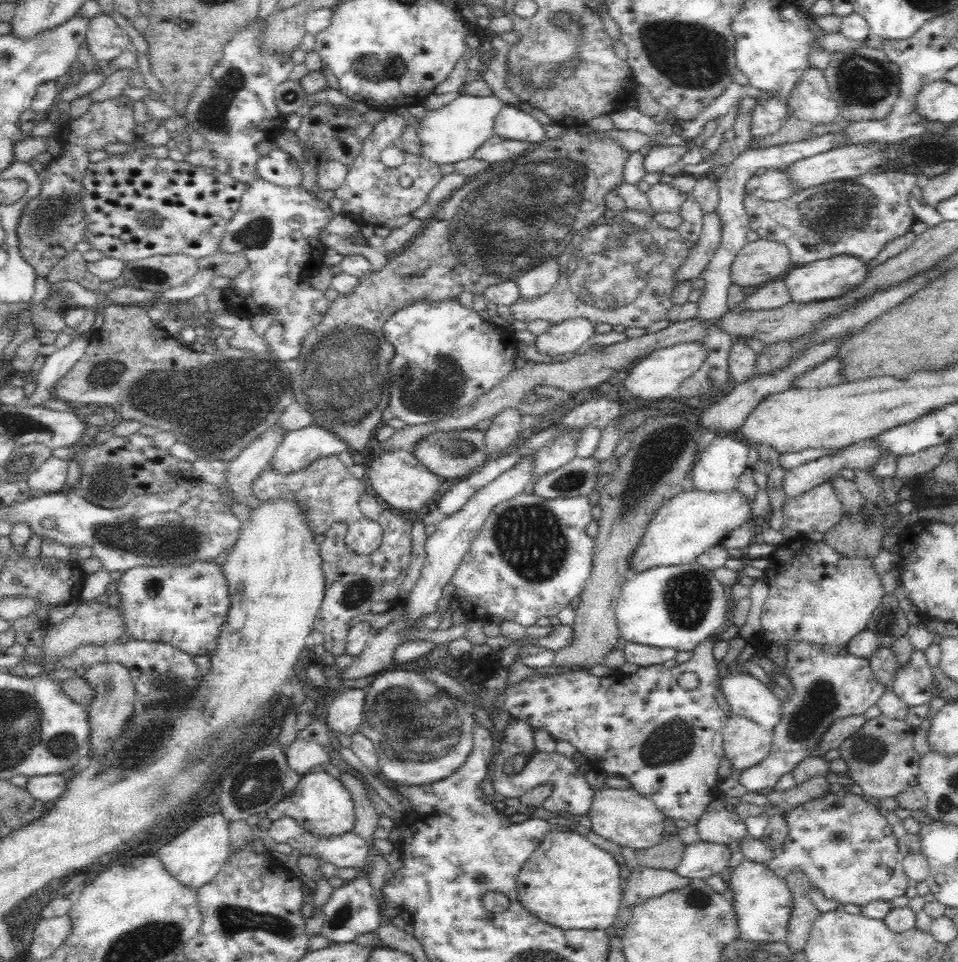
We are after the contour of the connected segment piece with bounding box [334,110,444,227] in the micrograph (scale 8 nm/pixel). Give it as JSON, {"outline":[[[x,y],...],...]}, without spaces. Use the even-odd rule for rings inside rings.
{"outline":[[[392,110],[384,120],[375,124],[372,133],[362,141],[362,150],[349,167],[344,182],[334,190],[334,196],[343,202],[341,214],[360,227],[382,227],[393,218],[414,214],[416,210],[420,210],[431,190],[444,176],[440,165],[404,149],[402,132],[408,123],[403,111]],[[391,146],[404,152],[406,160],[401,166],[386,167],[381,162],[382,151]]]}

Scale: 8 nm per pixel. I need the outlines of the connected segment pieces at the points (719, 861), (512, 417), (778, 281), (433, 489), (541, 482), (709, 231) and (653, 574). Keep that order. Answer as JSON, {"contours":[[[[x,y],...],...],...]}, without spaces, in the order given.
{"contours":[[[[696,842],[684,848],[682,860],[674,868],[676,874],[692,879],[717,879],[728,862],[730,862],[730,848],[724,844],[709,844]]],[[[506,409],[491,418],[492,425],[485,431],[485,452],[506,450],[520,434],[519,409]]],[[[776,278],[760,285],[752,294],[746,294],[744,300],[740,300],[742,308],[746,310],[770,310],[778,308],[792,301],[788,287],[782,278]]],[[[397,450],[376,456],[372,464],[368,466],[366,473],[370,486],[376,490],[382,502],[410,516],[438,498],[438,488],[443,482],[438,474],[428,470],[414,454],[406,450]]],[[[614,455],[603,461],[576,456],[564,466],[533,479],[532,494],[546,500],[580,494],[590,495],[596,486],[596,480],[602,474],[613,473],[618,462]]],[[[716,210],[703,217],[701,237],[694,243],[691,253],[684,259],[681,269],[675,274],[677,282],[698,278],[721,243],[722,222]]],[[[697,561],[677,566],[656,566],[629,576],[627,582],[624,582],[615,616],[620,635],[628,642],[690,651],[694,650],[697,644],[714,636],[725,624],[726,600],[723,585],[714,577],[712,571]]]]}

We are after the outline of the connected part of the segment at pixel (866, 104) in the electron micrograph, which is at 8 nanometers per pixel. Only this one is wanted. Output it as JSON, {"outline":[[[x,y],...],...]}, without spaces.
{"outline":[[[863,47],[850,52],[832,52],[828,54],[829,64],[825,78],[832,94],[832,99],[840,108],[841,118],[859,122],[860,120],[883,120],[894,109],[900,96],[899,66],[887,58],[882,49]]]}

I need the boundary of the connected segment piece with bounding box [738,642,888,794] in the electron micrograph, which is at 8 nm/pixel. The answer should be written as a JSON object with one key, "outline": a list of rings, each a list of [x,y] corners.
{"outline":[[[788,642],[787,662],[782,671],[789,676],[794,694],[789,694],[788,702],[782,704],[781,721],[772,730],[770,754],[742,771],[738,777],[746,793],[762,794],[765,788],[773,788],[783,774],[790,772],[808,756],[836,718],[862,715],[888,691],[874,678],[870,661],[850,654],[847,648],[832,653],[808,642]]]}

